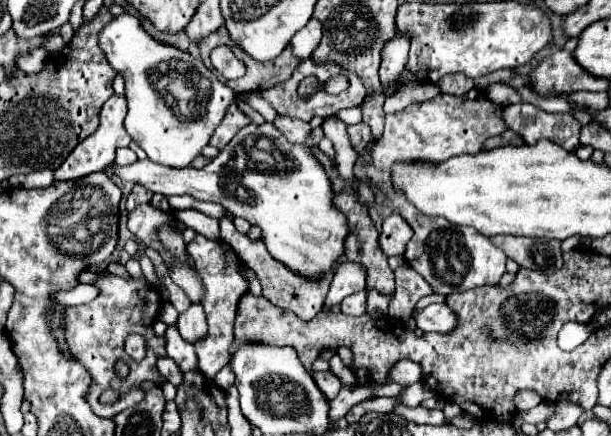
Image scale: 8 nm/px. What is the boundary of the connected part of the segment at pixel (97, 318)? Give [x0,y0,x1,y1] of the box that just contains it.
[65,271,167,419]

